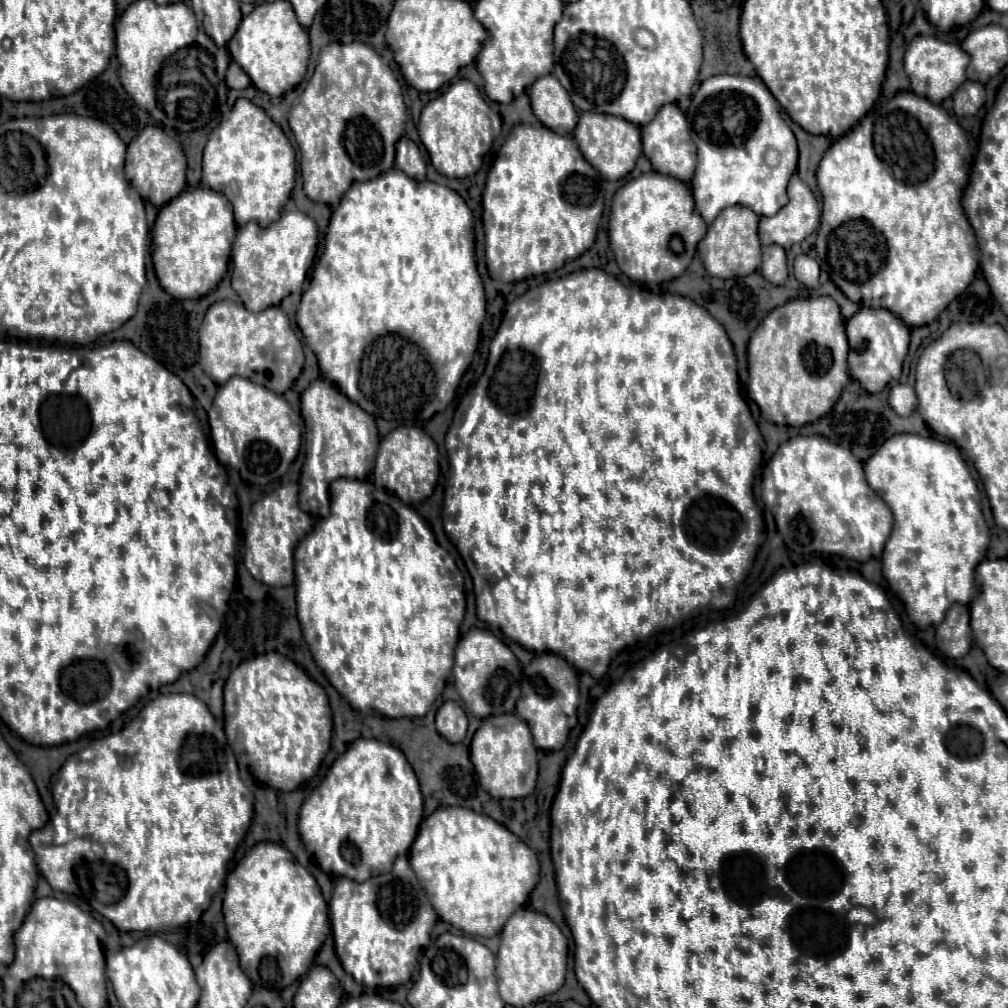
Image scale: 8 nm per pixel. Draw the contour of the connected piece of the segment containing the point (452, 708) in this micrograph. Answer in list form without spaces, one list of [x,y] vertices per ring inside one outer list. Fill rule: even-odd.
[[[444,701],[436,711],[436,729],[448,743],[460,743],[468,729],[464,709],[456,701]]]

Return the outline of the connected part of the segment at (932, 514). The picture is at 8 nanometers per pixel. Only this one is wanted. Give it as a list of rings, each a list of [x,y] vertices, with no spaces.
[[[910,433],[892,435],[882,447],[864,463],[866,481],[894,513],[894,529],[882,553],[882,572],[890,589],[904,603],[908,619],[928,629],[944,621],[944,615],[954,603],[970,603],[976,595],[974,569],[984,559],[990,543],[990,533],[980,511],[980,491],[972,479],[960,449],[954,443],[944,443],[934,437],[920,437]]]

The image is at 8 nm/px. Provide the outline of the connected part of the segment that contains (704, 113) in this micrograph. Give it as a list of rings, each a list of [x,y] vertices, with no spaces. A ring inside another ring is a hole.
[[[714,75],[698,87],[692,97],[692,103],[686,111],[688,123],[692,127],[692,141],[698,147],[698,167],[692,177],[692,193],[698,207],[698,213],[710,225],[716,215],[732,205],[750,207],[756,215],[772,217],[786,205],[786,187],[790,177],[796,171],[798,149],[796,139],[780,115],[780,105],[770,95],[770,89],[762,83],[760,77],[736,77],[736,75]],[[768,149],[780,151],[780,165],[770,167],[764,161]]]

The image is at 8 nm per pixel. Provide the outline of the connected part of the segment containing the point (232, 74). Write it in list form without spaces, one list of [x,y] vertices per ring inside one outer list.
[[[232,61],[226,71],[226,85],[230,89],[246,89],[250,87],[250,77],[242,71],[242,67],[238,67],[238,63]]]

